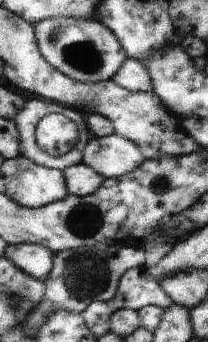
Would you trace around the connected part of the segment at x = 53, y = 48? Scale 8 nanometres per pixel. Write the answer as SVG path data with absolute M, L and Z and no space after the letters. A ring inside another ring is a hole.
M61 17L36 23L34 34L42 55L60 72L80 82L100 82L113 79L125 59L126 51L113 32L97 18Z

